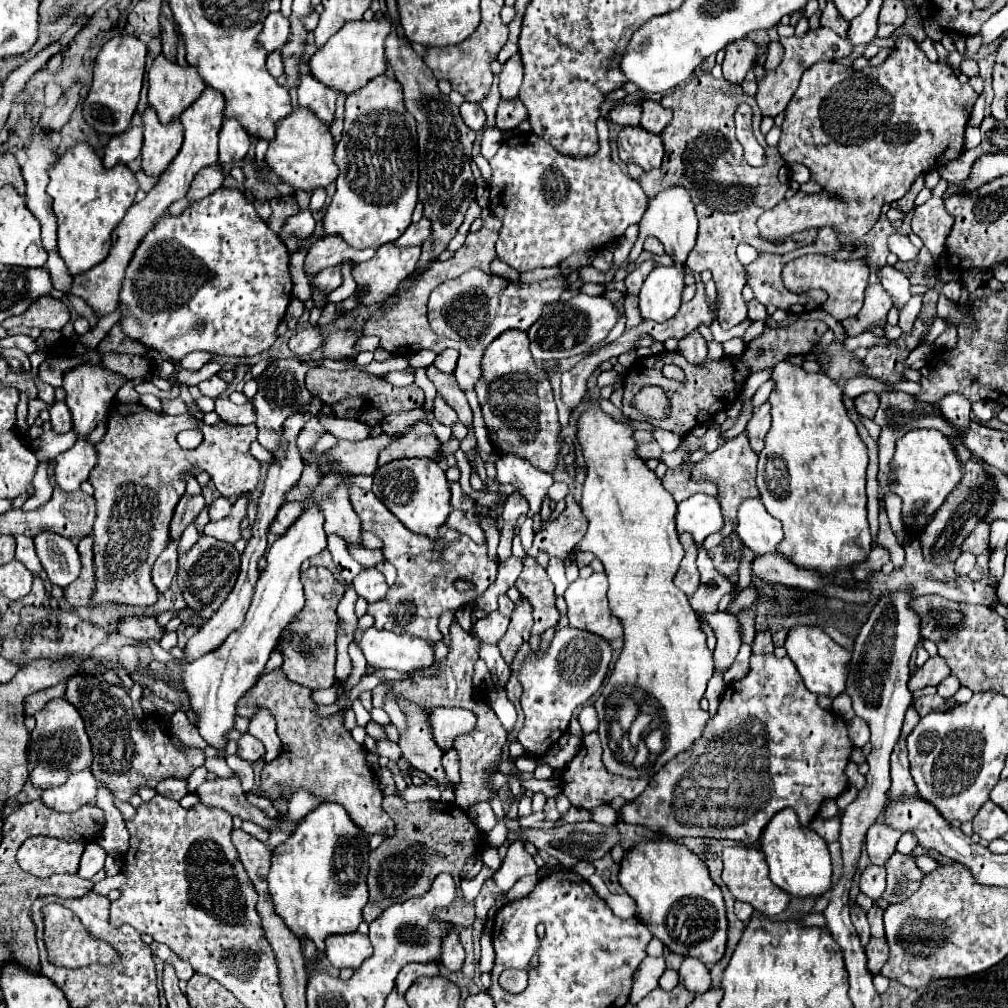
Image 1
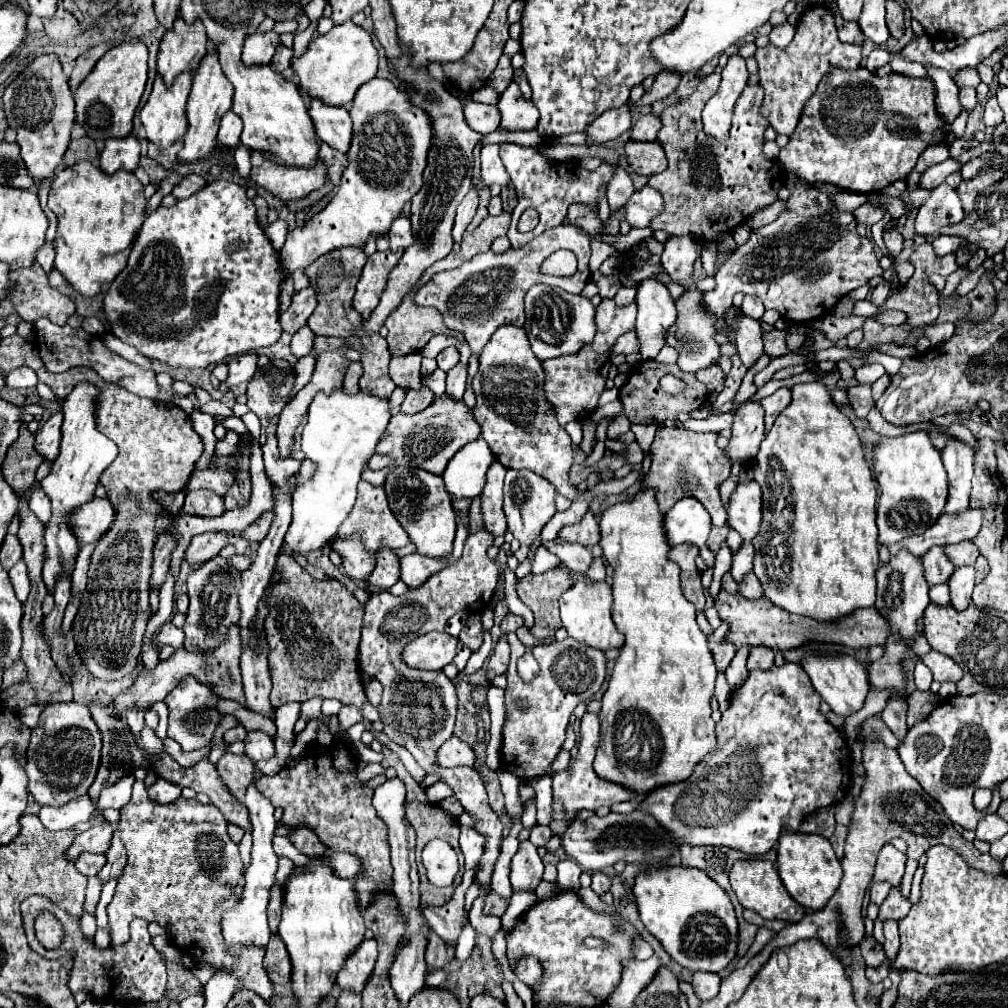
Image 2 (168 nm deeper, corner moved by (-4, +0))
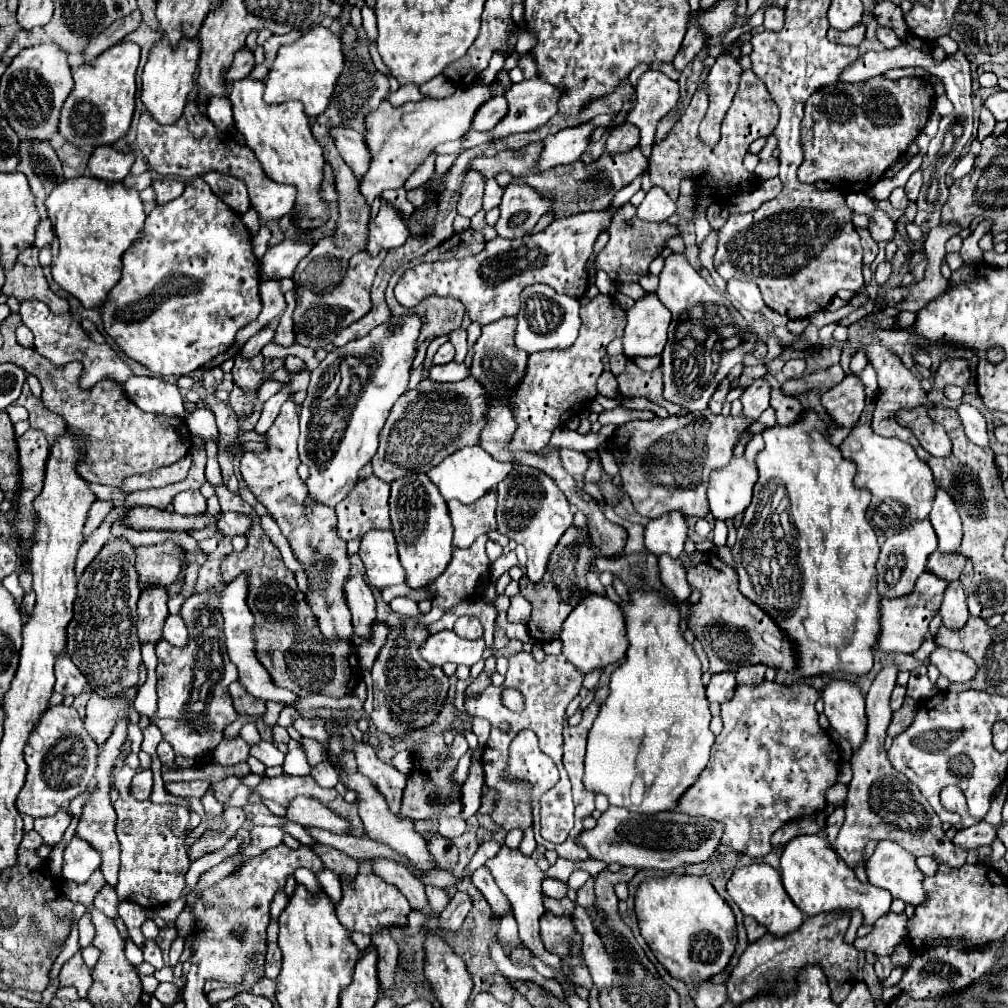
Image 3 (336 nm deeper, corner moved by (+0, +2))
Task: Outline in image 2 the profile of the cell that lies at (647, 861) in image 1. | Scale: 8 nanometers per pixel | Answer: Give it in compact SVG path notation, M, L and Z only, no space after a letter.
M653 868L641 872L635 878L633 896L637 902L639 918L647 932L651 932L661 942L665 952L679 966L695 972L691 984L697 998L701 1002L715 998L721 984L717 972L727 968L727 964L737 954L737 918L733 904L721 886L697 868Z

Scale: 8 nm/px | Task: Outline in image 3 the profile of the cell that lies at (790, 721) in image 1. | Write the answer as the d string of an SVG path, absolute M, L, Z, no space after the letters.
M763 680L761 684L757 686L751 686L751 684L739 684L735 688L735 696L721 704L721 718L723 718L723 732L717 736L713 748L711 748L711 760L707 764L707 768L699 774L697 782L687 788L687 792L681 796L681 800L677 800L677 806L675 810L677 812L685 812L689 816L707 816L707 820L715 820L715 822L721 822L725 828L723 828L723 840L721 844L739 852L739 854L747 854L751 858L761 858L765 854L771 852L771 836L775 830L779 830L783 824L787 824L789 820L793 818L799 818L799 816L807 816L807 814L815 814L815 812L823 812L825 806L827 806L827 798L825 798L825 792L837 784L837 774L839 774L839 750L837 746L831 742L831 738L827 736L827 732L819 726L817 722L817 710L815 710L815 702L819 698L819 692L813 690L809 684L777 684L777 682L769 682L769 680Z

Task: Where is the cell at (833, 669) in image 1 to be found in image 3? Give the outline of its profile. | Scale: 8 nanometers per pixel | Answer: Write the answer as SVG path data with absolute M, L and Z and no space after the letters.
M831 680L823 690L823 702L831 728L835 728L853 744L853 750L857 750L867 728L865 696L861 688L849 680Z

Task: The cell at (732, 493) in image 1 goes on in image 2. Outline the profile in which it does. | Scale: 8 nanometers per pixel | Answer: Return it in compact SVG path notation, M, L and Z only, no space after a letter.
M753 400L741 404L739 410L735 412L733 436L725 450L733 462L739 460L743 464L749 464L755 458L759 450L759 442L763 440L763 432L765 432L763 416L765 410L761 408L759 402Z

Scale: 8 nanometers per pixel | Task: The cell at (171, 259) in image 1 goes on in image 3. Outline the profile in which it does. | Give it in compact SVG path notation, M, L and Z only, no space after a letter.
M193 178L185 192L167 202L167 204L159 204L153 208L153 212L147 216L145 226L143 226L143 236L123 254L123 274L119 284L109 292L107 300L101 306L101 320L105 326L105 332L117 342L117 346L135 362L147 366L155 376L183 376L183 374L191 374L197 368L209 364L213 358L217 358L219 354L225 354L233 344L235 344L235 336L241 328L245 328L249 322L253 322L261 308L263 308L263 300L259 296L259 286L261 286L261 274L259 274L259 260L253 254L253 244L251 244L251 232L245 228L245 224L241 222L241 216L229 208L219 196L213 194L211 186L203 180L203 178Z

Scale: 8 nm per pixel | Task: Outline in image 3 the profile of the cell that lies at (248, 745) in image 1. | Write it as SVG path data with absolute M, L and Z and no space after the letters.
M263 740L251 746L251 756L261 760L269 768L283 764L283 758L285 758L285 754L273 742L263 742Z

